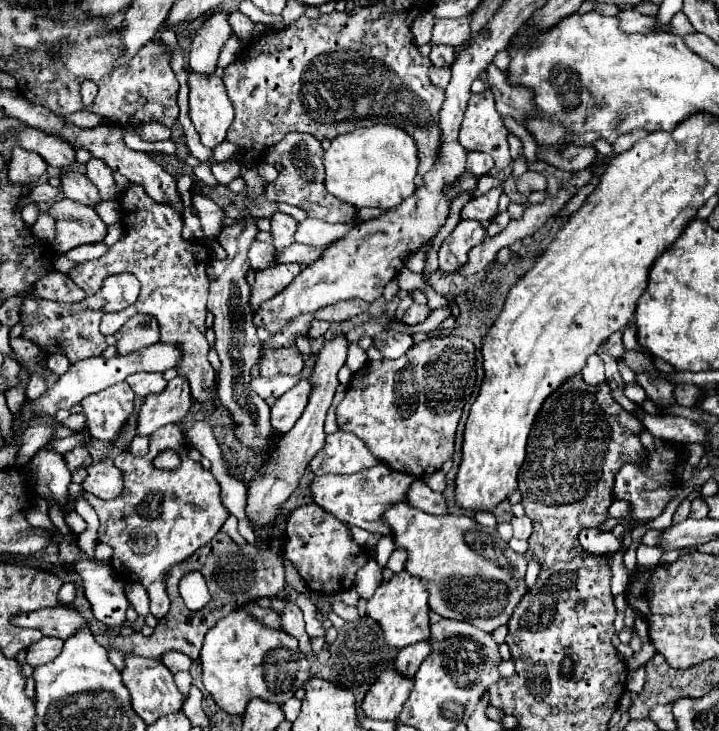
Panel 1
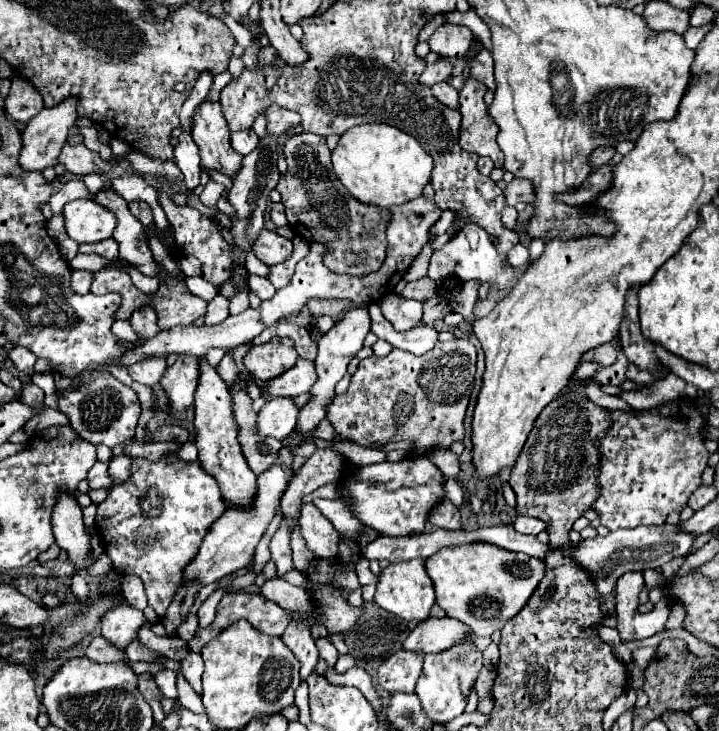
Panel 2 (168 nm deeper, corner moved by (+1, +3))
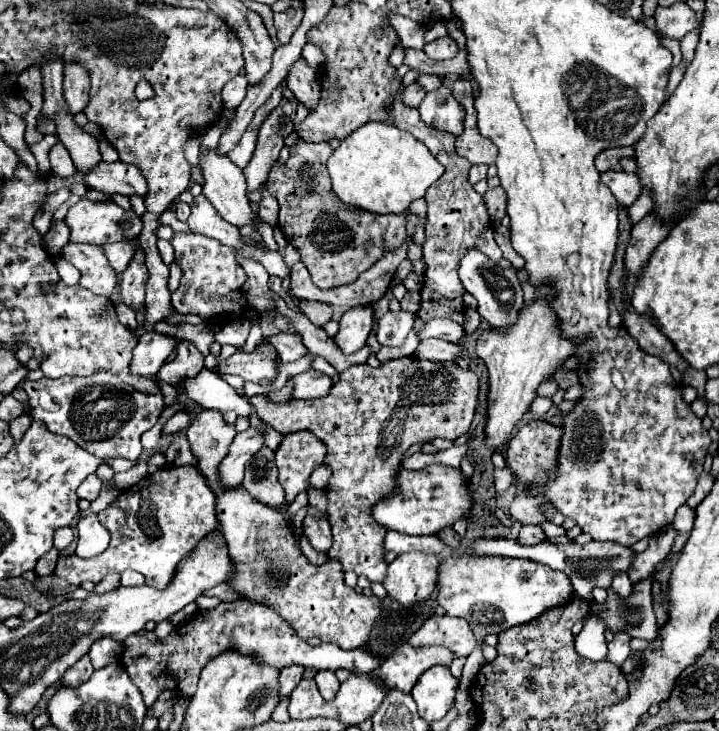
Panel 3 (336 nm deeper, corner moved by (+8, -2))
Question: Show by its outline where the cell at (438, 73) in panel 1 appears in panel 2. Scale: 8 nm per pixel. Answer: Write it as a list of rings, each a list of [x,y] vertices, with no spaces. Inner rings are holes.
[[[438,82],[436,86],[432,86],[432,94],[434,94],[442,104],[446,104],[448,108],[458,110],[458,90],[452,88],[448,82]]]

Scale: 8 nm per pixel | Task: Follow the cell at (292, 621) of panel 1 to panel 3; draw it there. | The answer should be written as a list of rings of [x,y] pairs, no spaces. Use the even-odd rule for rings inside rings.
[[[291,665],[291,667],[283,667],[281,669],[281,675],[279,675],[279,691],[281,691],[281,697],[283,695],[289,695],[297,687],[297,683],[303,677],[303,671],[305,671],[303,665]]]

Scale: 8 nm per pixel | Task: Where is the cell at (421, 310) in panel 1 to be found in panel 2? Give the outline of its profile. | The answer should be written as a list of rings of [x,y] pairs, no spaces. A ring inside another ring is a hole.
[[[388,294],[380,302],[384,318],[394,326],[398,332],[408,332],[410,328],[420,324],[422,318],[422,302],[408,300],[396,294]]]

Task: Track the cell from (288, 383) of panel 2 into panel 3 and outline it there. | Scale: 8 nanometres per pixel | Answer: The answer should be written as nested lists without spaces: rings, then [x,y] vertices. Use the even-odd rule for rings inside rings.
[[[307,369],[307,371],[299,373],[299,375],[293,375],[291,383],[293,383],[291,395],[295,399],[315,399],[315,397],[327,395],[327,389],[331,389],[333,379],[327,377],[321,371]]]

